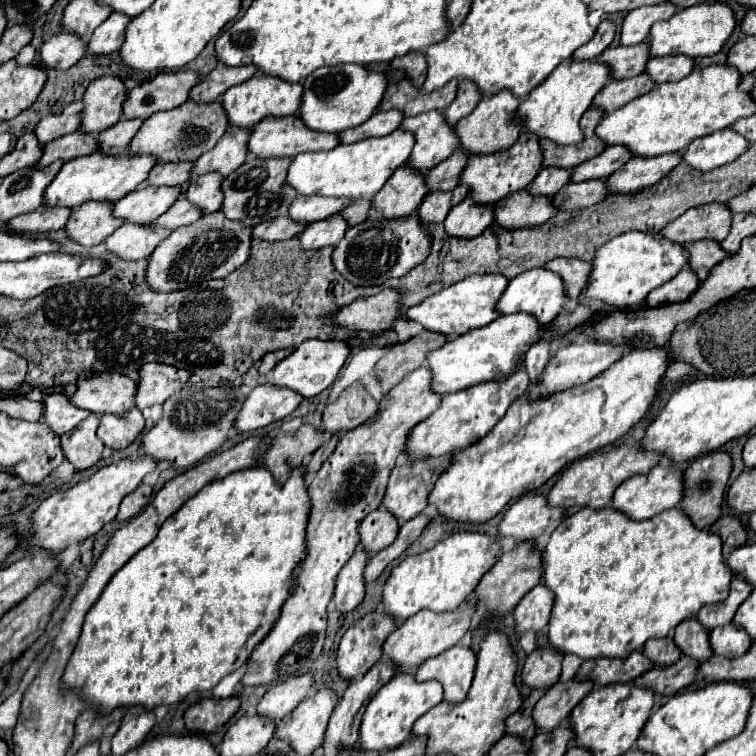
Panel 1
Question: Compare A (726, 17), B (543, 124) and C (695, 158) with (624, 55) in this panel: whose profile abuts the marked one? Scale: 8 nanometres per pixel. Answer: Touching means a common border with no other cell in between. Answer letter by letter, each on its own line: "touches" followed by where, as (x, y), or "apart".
A: touches (649, 48)
B: touches (607, 63)
C: apart

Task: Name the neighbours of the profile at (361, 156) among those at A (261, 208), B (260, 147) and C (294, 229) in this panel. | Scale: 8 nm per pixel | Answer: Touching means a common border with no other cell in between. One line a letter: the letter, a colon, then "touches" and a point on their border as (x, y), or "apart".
A: touches (286, 178)
B: touches (316, 151)
C: apart

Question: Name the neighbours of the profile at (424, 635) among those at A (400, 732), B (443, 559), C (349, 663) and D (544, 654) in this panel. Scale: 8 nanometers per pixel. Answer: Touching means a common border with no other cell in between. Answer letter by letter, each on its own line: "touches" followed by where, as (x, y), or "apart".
A: touches (405, 671)
B: touches (436, 611)
C: touches (387, 638)
D: apart

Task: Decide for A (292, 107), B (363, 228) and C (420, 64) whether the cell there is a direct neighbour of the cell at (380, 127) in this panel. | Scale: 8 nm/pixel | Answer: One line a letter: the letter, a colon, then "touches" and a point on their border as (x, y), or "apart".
A: apart
B: apart
C: apart

